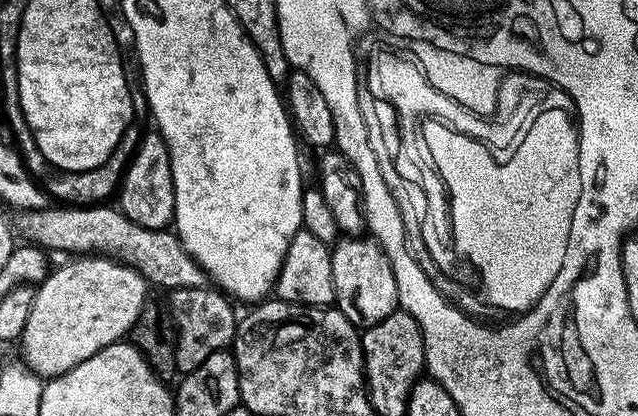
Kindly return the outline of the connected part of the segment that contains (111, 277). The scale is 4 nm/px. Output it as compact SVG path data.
M83 255L68 261L71 262L60 269L52 268L45 280L38 282L33 311L29 311L29 319L25 322L21 338L22 360L37 376L44 379L65 375L65 371L85 363L85 359L97 355L97 351L120 344L130 334L149 300L147 280L122 261L98 255Z

